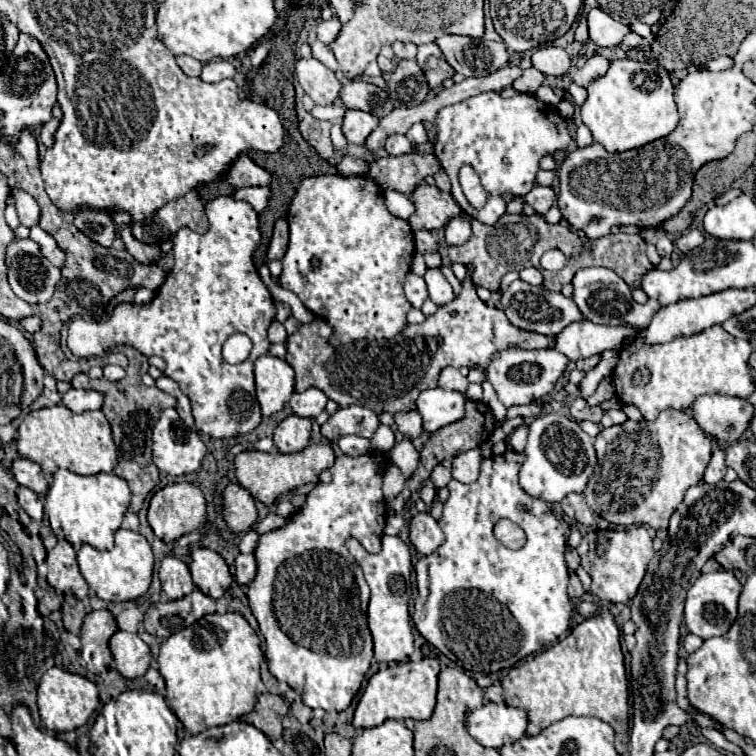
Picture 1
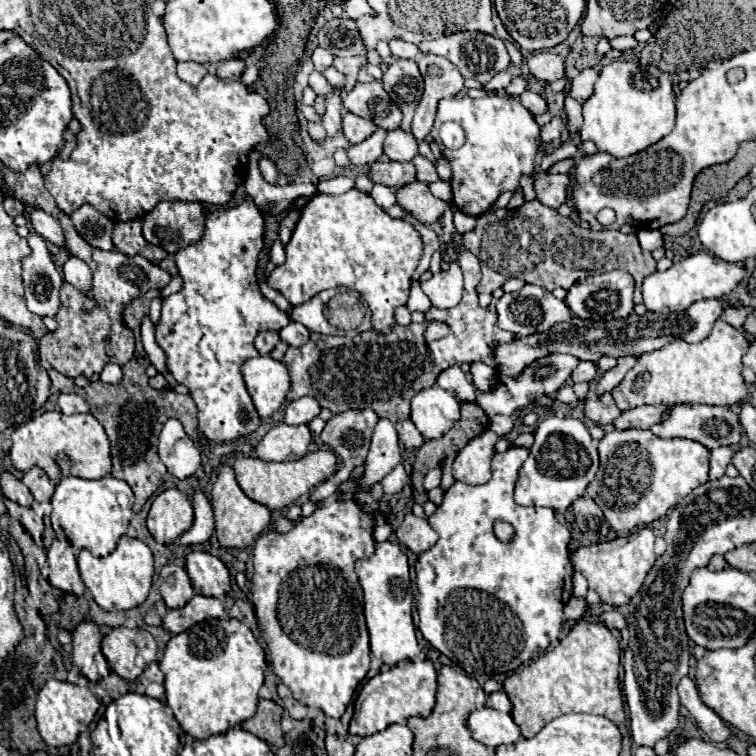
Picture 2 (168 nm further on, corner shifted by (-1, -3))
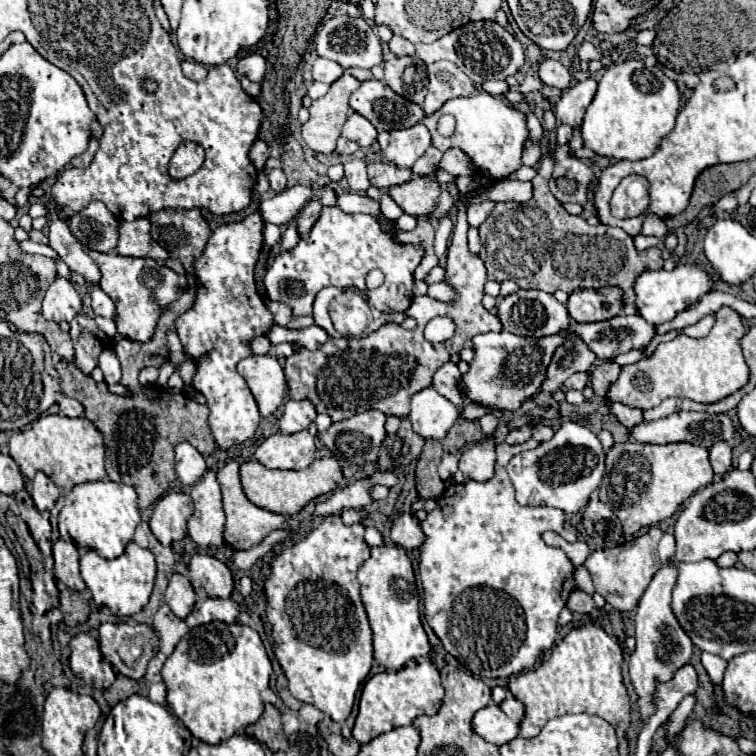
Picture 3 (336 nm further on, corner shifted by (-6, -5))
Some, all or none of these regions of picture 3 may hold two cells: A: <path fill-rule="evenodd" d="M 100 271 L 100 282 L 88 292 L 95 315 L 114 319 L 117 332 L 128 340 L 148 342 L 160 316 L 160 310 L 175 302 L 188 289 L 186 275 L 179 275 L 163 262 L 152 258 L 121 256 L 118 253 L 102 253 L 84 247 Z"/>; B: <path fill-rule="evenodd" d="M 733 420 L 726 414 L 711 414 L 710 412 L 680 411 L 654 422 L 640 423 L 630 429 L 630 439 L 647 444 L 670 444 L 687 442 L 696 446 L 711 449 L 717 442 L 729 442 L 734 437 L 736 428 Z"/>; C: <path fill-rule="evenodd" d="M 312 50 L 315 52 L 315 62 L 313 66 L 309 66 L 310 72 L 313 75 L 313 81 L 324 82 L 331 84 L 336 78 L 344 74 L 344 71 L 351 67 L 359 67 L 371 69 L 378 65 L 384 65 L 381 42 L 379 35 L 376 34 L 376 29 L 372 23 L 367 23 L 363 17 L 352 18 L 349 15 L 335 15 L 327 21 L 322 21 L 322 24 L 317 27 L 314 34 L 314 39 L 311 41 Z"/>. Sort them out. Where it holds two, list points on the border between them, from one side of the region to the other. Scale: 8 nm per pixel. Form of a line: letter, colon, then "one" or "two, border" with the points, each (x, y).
A: two, border (98, 284), (100, 289), (114, 303), (114, 318)
B: one
C: two, border (315, 56), (328, 57), (344, 70)

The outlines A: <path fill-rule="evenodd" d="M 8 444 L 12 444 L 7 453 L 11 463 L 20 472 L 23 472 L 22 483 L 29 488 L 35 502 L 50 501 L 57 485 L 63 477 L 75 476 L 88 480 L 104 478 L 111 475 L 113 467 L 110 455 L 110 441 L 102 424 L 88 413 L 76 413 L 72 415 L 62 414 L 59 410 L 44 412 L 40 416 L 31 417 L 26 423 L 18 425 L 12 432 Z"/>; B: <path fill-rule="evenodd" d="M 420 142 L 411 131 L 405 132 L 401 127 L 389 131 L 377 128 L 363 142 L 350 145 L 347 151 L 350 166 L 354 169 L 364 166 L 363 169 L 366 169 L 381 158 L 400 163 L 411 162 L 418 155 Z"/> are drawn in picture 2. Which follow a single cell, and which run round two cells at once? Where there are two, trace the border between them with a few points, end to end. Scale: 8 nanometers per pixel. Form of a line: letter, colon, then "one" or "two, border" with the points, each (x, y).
A: two, border (24, 473), (31, 467), (39, 467), (55, 484)
B: two, border (387, 131), (382, 145), (384, 157)

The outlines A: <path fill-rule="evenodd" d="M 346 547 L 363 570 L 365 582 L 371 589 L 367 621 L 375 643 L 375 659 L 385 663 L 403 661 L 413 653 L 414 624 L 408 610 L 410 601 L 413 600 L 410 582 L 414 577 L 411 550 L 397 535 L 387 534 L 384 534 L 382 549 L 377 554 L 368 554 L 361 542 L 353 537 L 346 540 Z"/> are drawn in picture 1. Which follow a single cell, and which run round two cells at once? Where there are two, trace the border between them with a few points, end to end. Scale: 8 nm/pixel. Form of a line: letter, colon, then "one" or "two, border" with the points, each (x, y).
A: one

